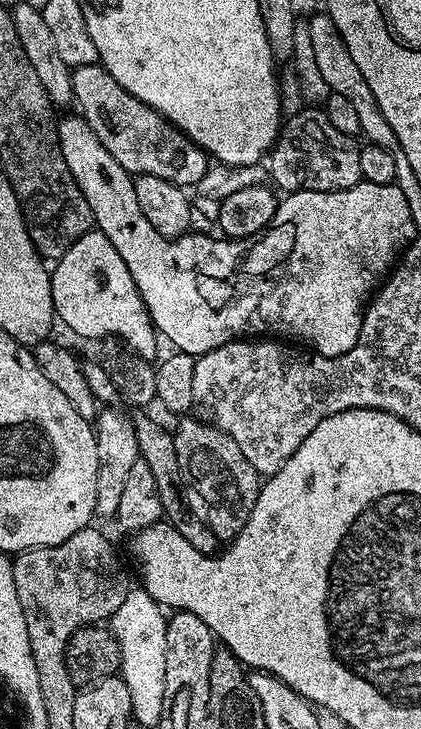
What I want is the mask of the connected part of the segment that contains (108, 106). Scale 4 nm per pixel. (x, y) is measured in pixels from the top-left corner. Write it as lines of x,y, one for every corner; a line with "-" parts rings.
99,63
71,69
72,99
79,115
90,122
90,130
98,134
98,142
110,150
114,162
131,172
133,177
153,176
162,178
179,188
191,189
206,175
210,157
180,132
162,114
146,106
134,94
130,94

